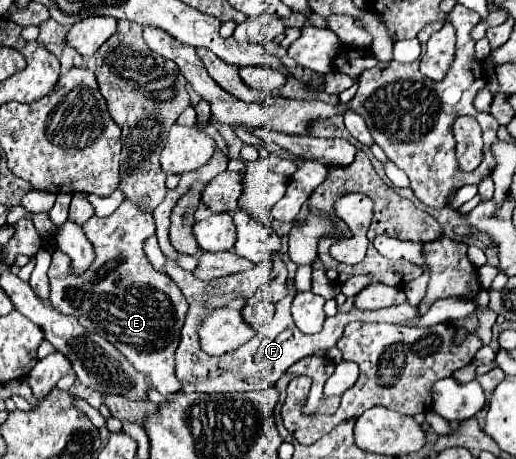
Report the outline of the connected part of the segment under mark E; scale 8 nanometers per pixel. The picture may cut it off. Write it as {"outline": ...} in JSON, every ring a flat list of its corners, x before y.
{"outline":[[123,200,111,216,91,216,82,228,95,248,95,262,81,278,69,274,69,282,53,282,51,304,117,346,135,370,145,374,163,396,181,390,175,376,175,350,189,304,177,284,167,274,153,270,147,260,143,248,145,240,155,234,153,216]]}

